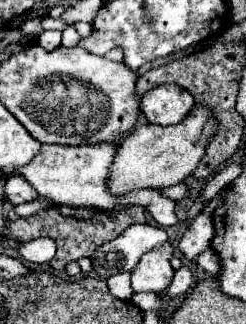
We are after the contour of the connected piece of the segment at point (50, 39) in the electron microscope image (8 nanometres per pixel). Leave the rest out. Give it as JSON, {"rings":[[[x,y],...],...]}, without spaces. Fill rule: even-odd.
{"rings":[[[47,30],[47,32],[43,32],[43,34],[37,38],[37,44],[43,46],[45,50],[55,50],[55,48],[59,48],[59,44],[61,44],[61,32],[59,32],[59,30]]]}

